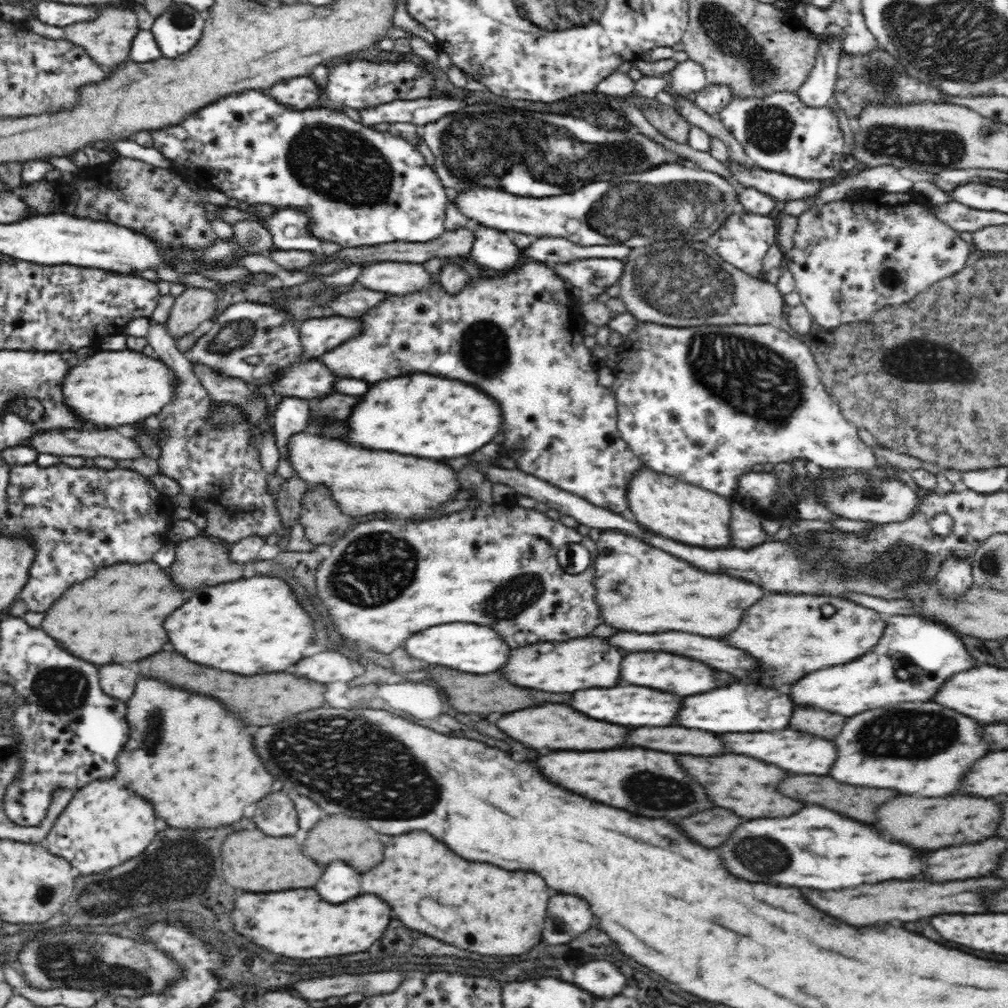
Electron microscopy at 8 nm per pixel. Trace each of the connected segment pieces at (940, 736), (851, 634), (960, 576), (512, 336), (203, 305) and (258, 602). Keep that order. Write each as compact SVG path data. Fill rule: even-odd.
M898 704L884 710L864 712L852 716L842 730L842 734L834 740L838 744L840 756L832 770L832 776L840 782L868 788L896 788L904 794L920 794L920 796L950 796L954 788L958 788L958 776L978 760L978 756L988 756L990 748L978 740L976 720L954 712L950 708L942 708L940 704Z
M770 594L766 600L762 600L760 604L748 610L744 624L730 636L728 642L732 646L744 648L750 654L758 656L766 664L766 670L780 678L780 682L768 680L766 684L772 684L780 688L782 692L786 692L788 682L798 680L798 676L804 676L806 672L814 672L814 668L830 668L834 664L848 664L850 660L858 660L858 656L866 652L866 648L874 648L874 644L878 644L878 636L882 636L884 630L886 630L886 620L876 610L858 606L848 600L840 600L834 596L808 596L808 594L806 596L772 596ZM822 604L836 606L838 614L832 618L824 618L820 614Z
M946 558L935 576L935 582L943 598L961 598L974 583L970 558Z
M526 263L520 269L515 269L514 272L506 273L506 276L501 276L498 274L488 274L480 275L479 277L474 277L470 279L466 286L463 286L457 293L450 293L444 289L442 283L440 283L439 279L434 279L430 281L422 290L417 290L405 295L386 295L383 299L380 299L378 304L375 304L370 310L367 310L364 314L361 314L358 319L361 319L361 328L358 330L358 334L356 336L352 336L350 340L346 340L346 342L342 342L335 346L333 349L330 349L322 358L319 360L322 364L326 365L336 376L337 378L353 378L354 380L363 380L364 382L368 382L368 384L376 384L378 380L384 380L384 376L396 376L396 370L400 370L400 368L406 368L406 366L410 366L412 370L418 370L418 372L430 372L430 374L434 374L434 376L444 376L444 378L450 378L450 380L462 380L462 382L468 382L468 384L474 384L474 386L478 386L478 388L482 388L484 392L488 392L492 398L496 398L500 404L502 404L502 408L504 408L504 434L506 434L506 442L502 444L502 454L504 456L508 456L508 458L514 458L517 460L517 464L519 465L520 470L529 473L529 472L568 472L568 474L532 474L536 478L551 484L552 486L563 489L566 492L575 494L584 500L590 502L594 506L598 506L600 508L604 508L604 510L608 510L610 512L614 512L616 514L627 514L628 515L628 506L626 506L626 489L625 482L627 478L636 471L640 471L644 464L641 463L641 460L630 450L628 444L626 444L625 440L622 440L620 433L617 429L617 401L615 400L615 396L613 390L611 388L604 388L598 385L597 372L601 365L595 364L592 362L592 357L590 357L590 350L582 346L582 336L579 330L576 330L576 326L578 326L578 312L579 303L575 300L571 294L568 294L568 289L564 285L564 281L559 277L554 270L550 268L550 266L546 266L544 264L539 263Z
M202 287L187 288L175 297L165 326L177 339L192 333L202 322L210 320L218 306L218 295Z
M255 575L220 584L205 584L204 588L198 588L194 592L188 604L184 604L166 620L164 626L176 650L182 652L188 660L252 676L266 672L284 672L286 668L296 666L304 658L302 652L314 642L314 624L316 622L304 610L296 592L286 580L274 575Z

